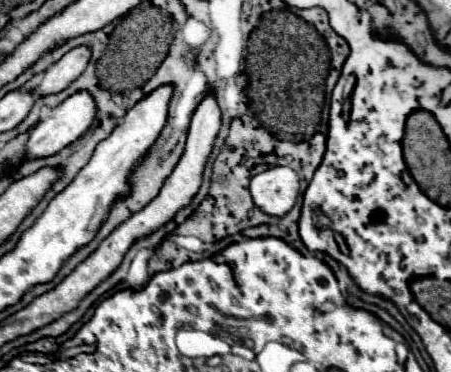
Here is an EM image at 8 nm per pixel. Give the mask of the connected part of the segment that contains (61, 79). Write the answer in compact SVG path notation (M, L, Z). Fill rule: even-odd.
M79 45L79 47L71 49L45 71L37 93L47 95L47 93L63 91L71 81L75 81L85 71L89 59L91 59L91 47Z

